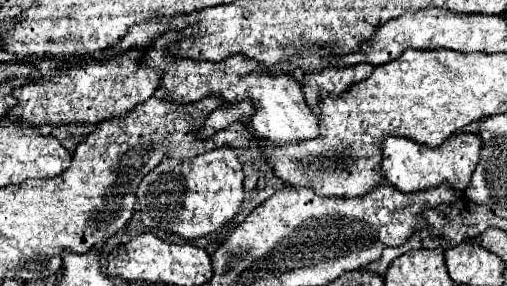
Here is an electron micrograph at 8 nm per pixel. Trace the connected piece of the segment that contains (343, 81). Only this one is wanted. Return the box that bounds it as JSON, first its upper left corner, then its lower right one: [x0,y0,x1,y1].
[303,64,373,116]

